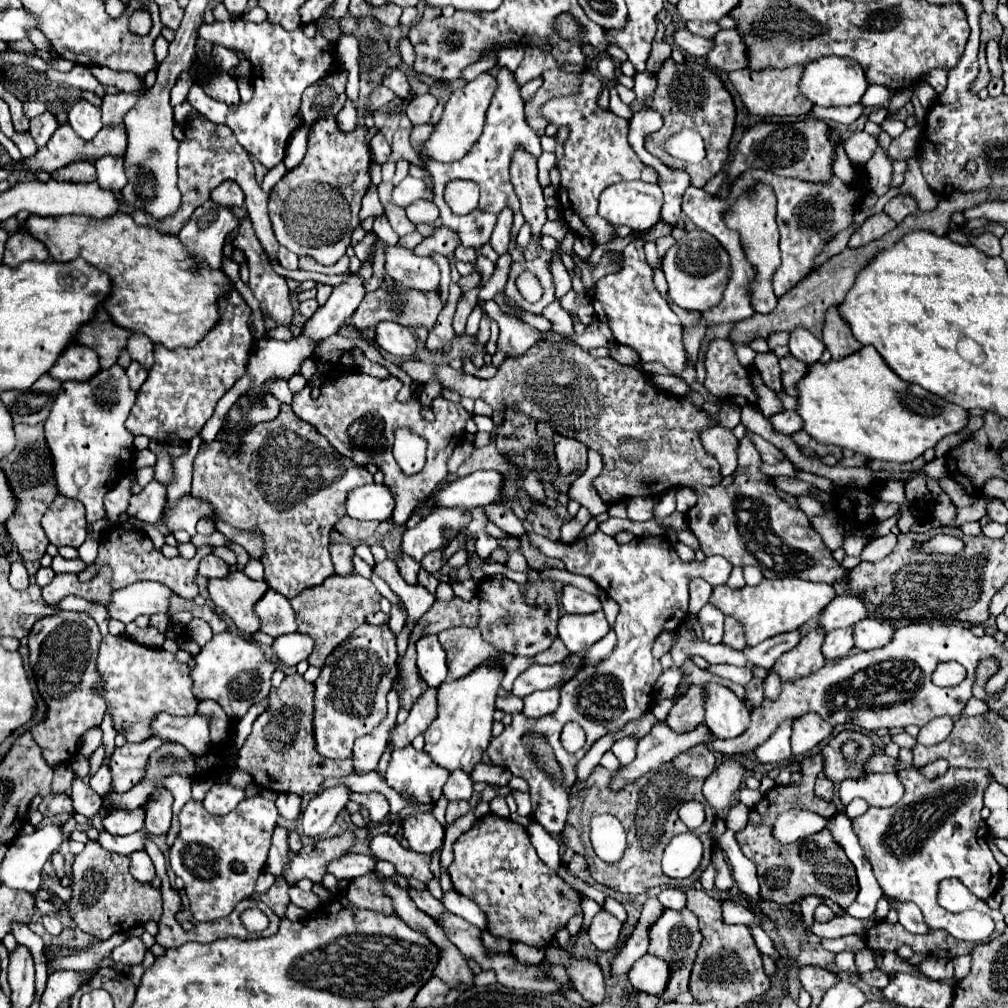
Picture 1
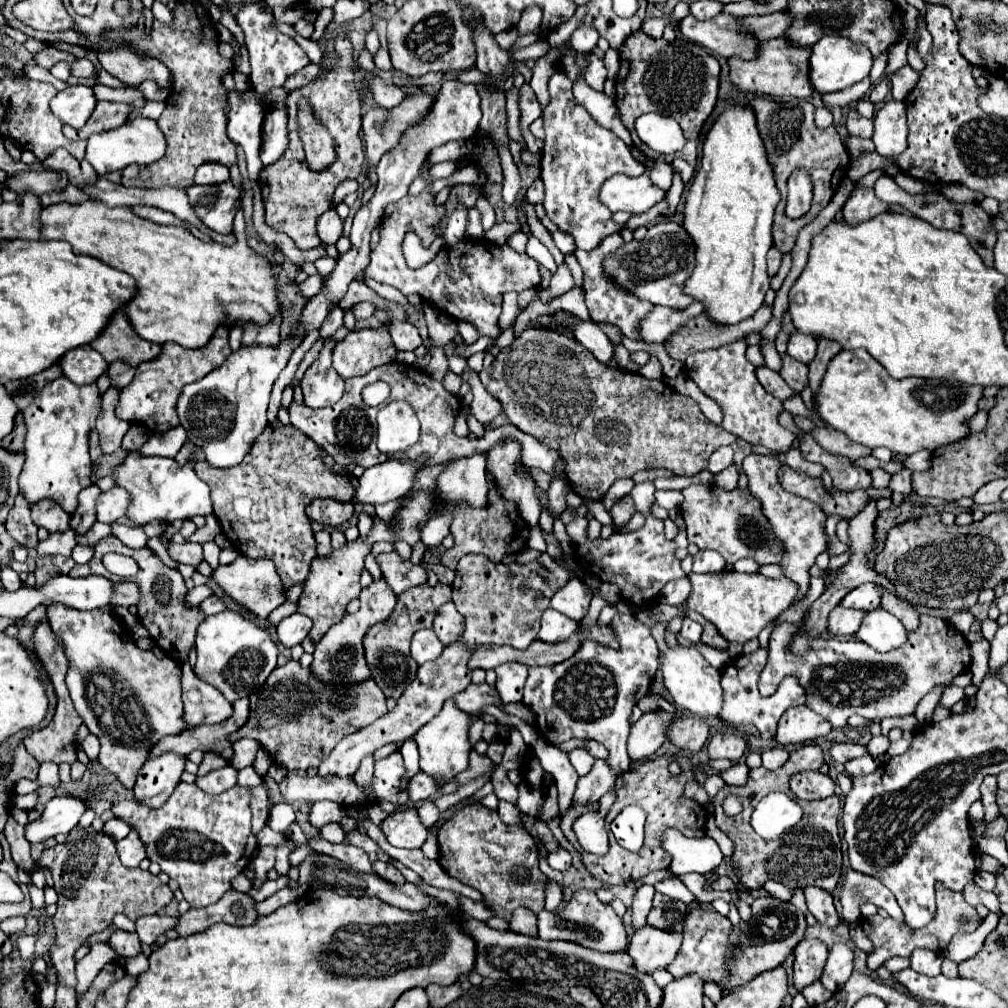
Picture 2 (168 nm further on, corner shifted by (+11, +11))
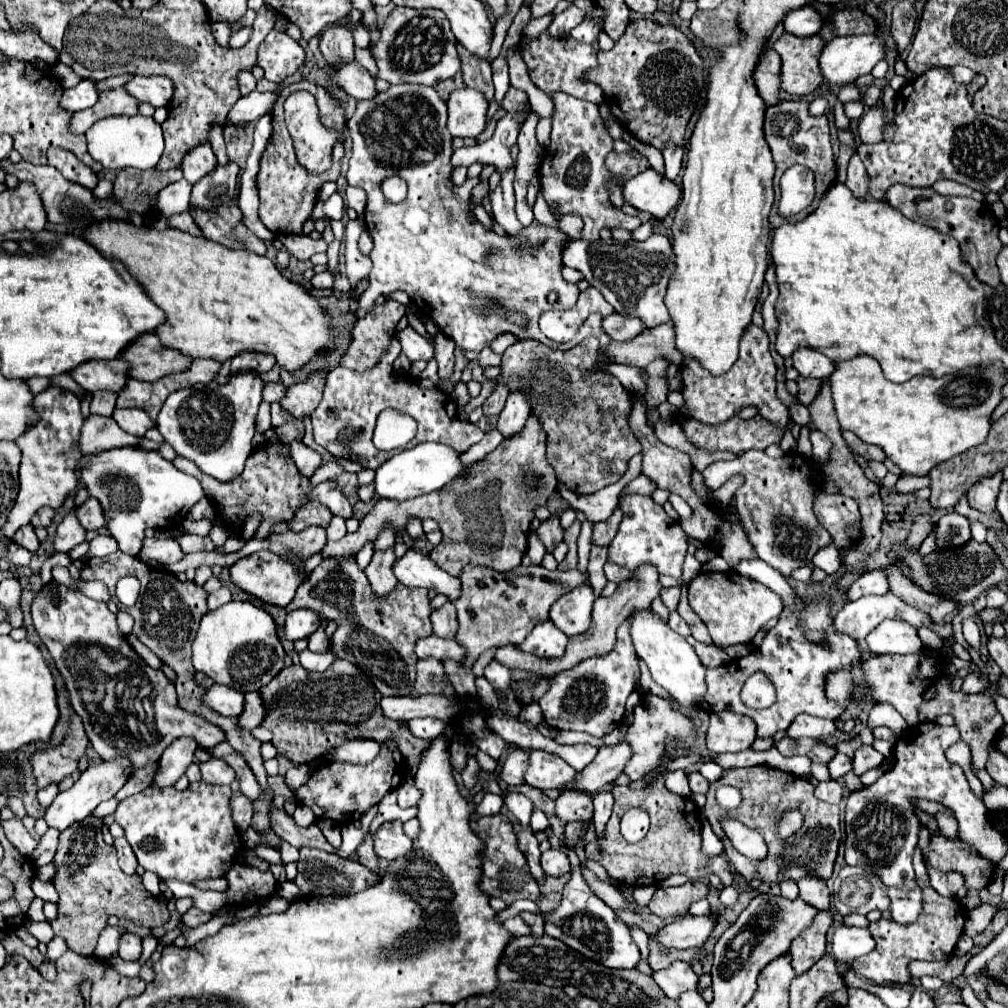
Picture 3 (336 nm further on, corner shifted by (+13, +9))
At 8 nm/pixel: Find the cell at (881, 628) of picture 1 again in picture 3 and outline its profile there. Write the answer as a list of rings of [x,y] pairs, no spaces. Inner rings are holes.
[[[895,620],[881,622],[875,630],[867,634],[865,642],[869,646],[869,652],[873,652],[875,656],[911,654],[919,650],[919,646],[923,646],[913,626],[907,626],[905,622],[895,622]]]

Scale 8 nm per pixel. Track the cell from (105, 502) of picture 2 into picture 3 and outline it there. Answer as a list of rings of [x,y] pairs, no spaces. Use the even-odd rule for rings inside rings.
[[[89,498],[85,504],[79,506],[77,518],[79,518],[79,522],[83,524],[85,530],[101,530],[101,528],[105,528],[103,508],[101,508],[99,500],[95,500],[95,498]]]

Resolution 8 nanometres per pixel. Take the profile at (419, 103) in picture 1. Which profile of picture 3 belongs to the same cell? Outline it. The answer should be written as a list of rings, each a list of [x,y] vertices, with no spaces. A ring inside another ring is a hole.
[[[357,62],[337,66],[335,74],[329,74],[329,78],[357,100],[371,100],[377,96],[375,78]]]

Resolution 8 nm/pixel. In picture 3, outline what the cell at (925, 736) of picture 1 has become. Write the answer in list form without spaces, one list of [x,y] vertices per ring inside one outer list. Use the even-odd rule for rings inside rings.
[[[969,674],[969,676],[963,678],[961,692],[965,692],[965,694],[977,694],[977,692],[981,692],[981,690],[985,690],[985,688],[987,688],[987,678],[979,680],[975,674]]]

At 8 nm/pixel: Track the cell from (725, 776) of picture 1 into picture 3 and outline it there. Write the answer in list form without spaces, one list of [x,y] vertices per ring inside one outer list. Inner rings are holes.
[[[711,714],[707,730],[707,748],[713,754],[747,750],[755,740],[755,722],[741,714]]]

